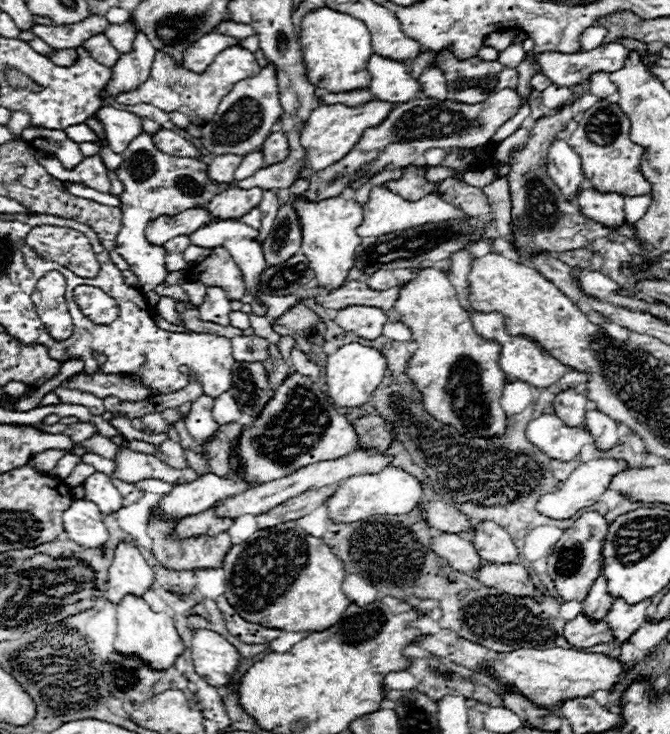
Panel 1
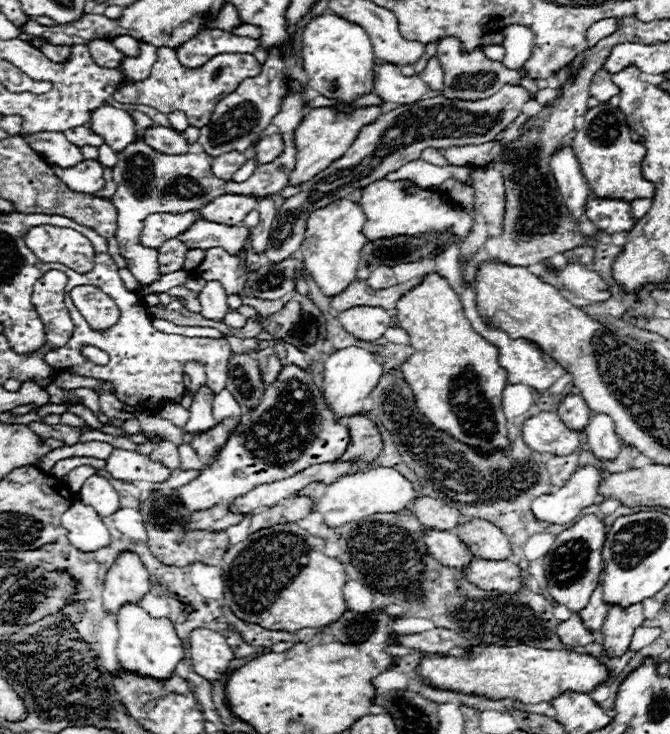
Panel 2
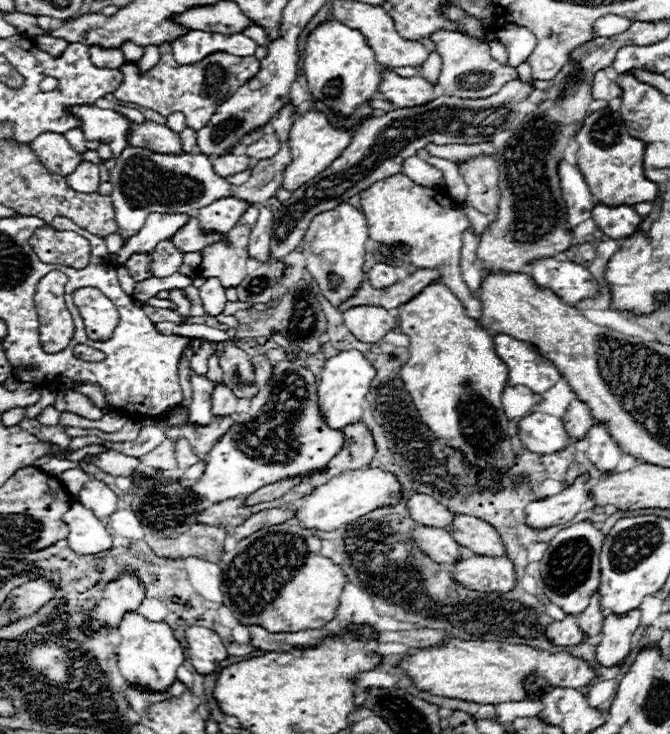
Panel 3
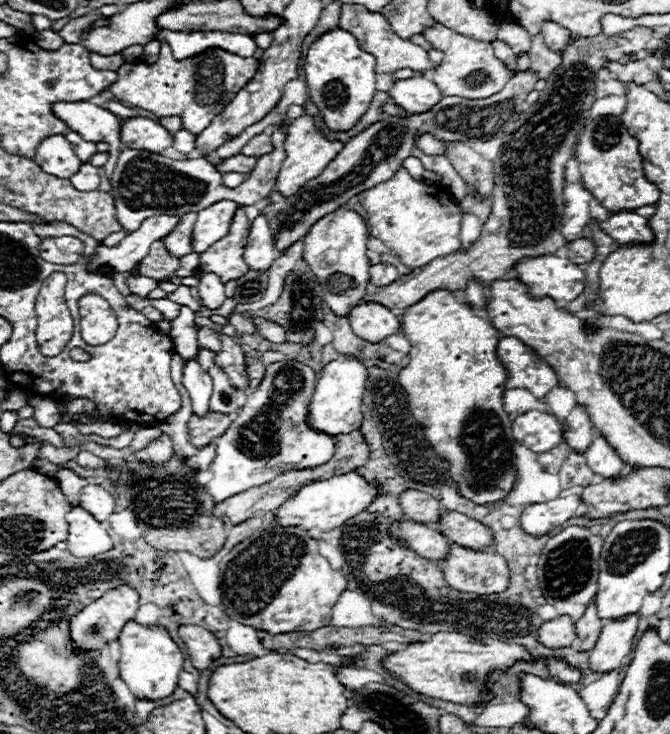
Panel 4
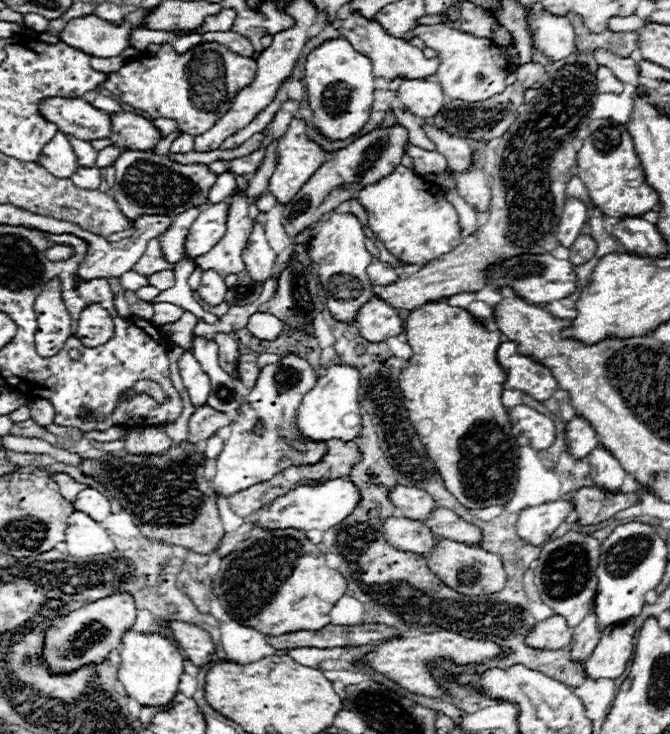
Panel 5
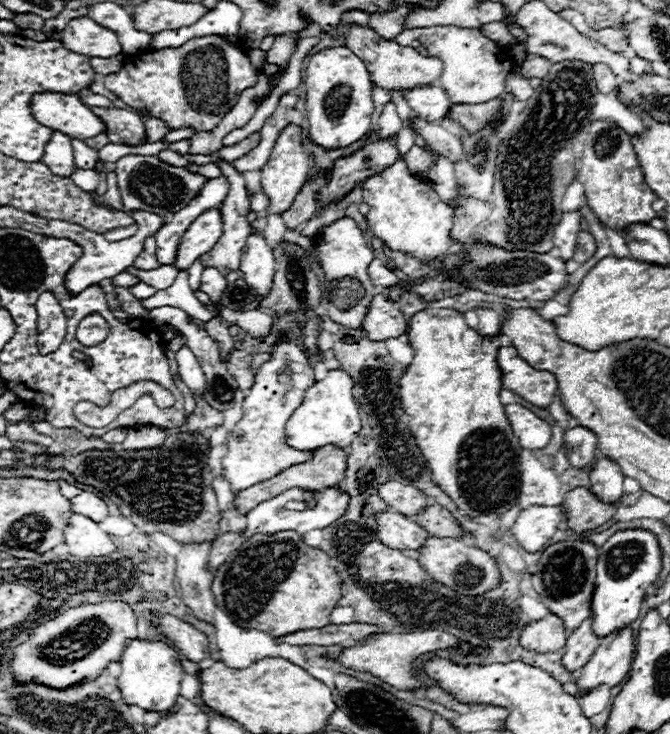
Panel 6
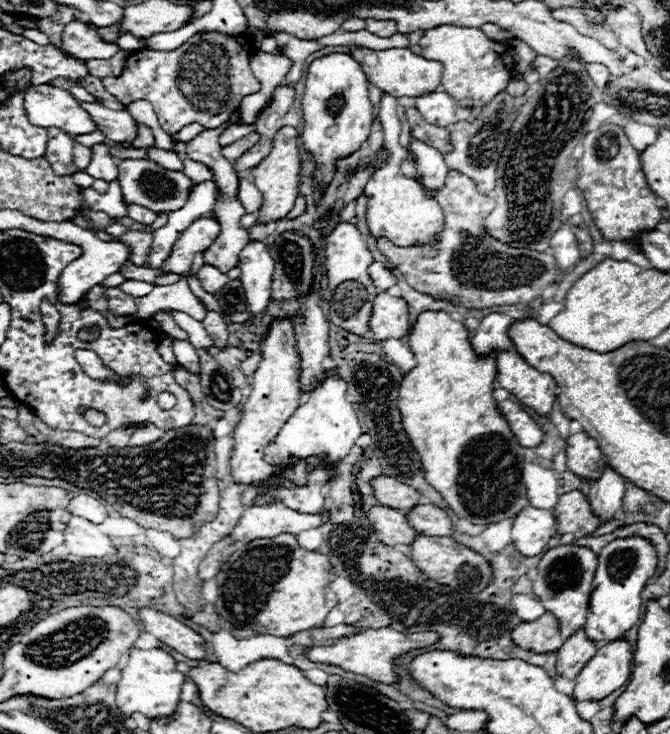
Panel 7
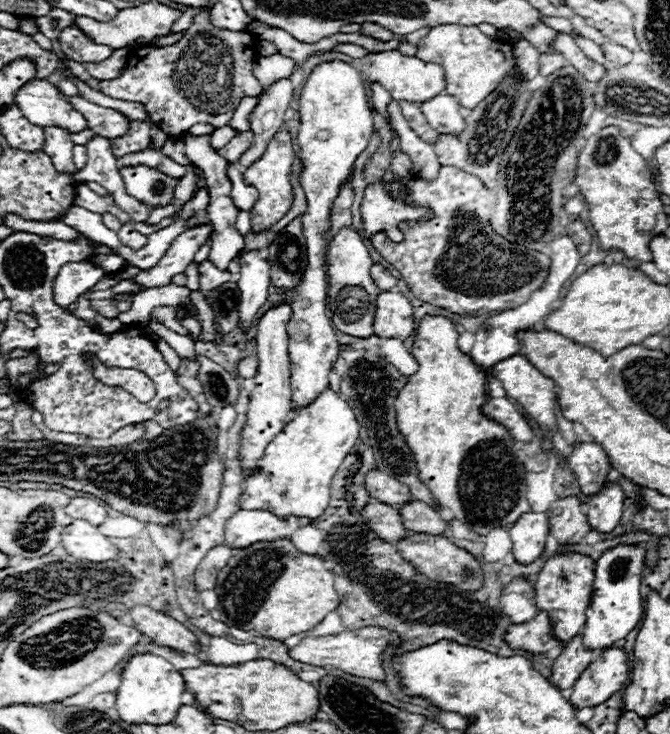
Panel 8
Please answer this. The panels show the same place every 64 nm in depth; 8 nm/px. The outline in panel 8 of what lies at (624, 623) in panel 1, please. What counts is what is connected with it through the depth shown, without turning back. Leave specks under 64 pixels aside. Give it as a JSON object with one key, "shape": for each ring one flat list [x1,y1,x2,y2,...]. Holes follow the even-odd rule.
{"shape":[[604,648,604,652,588,664,582,676,574,682,570,702,576,708,598,706,614,692,624,688,628,680,628,656,622,648]]}

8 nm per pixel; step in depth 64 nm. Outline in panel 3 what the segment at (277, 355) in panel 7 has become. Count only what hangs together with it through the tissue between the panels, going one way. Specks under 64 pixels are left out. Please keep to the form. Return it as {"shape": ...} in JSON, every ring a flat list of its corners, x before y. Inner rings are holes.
{"shape":[[284,360,276,364,268,384,260,388,258,396,254,396,254,400,250,402,250,410,246,414,240,414,230,432,226,432,226,436,212,448,212,452,208,454,210,460,206,464,202,480,196,482,190,490,196,498,208,500,212,504,248,496,266,484,274,484,288,476,308,472,310,468,326,466,342,450,342,446,344,446,342,430,328,428,320,414,316,376,310,370,302,368,298,362]]}

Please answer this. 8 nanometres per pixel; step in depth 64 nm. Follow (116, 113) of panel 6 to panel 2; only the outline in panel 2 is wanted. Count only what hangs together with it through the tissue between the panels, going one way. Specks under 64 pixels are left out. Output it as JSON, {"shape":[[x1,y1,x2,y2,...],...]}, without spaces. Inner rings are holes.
{"shape":[[154,126,154,128,148,128,142,136,154,150,162,154,188,154,190,152,190,144,186,142,186,138,172,128]]}

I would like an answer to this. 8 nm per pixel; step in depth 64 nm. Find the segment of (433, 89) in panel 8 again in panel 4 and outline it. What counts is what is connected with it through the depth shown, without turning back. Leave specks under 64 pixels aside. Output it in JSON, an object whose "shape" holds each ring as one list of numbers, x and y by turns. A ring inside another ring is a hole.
{"shape":[[342,4,338,24,340,24,340,28,346,28,348,32,354,32,354,36,358,36,360,48,366,48,366,52,374,54,378,74,382,74,382,72,390,74,390,72,396,72,400,68,412,68,412,70,420,72,420,70,428,70,432,66,432,62,428,60,428,52,414,42,402,40,390,28,390,22,380,12,370,12,368,8,364,8,360,4]]}

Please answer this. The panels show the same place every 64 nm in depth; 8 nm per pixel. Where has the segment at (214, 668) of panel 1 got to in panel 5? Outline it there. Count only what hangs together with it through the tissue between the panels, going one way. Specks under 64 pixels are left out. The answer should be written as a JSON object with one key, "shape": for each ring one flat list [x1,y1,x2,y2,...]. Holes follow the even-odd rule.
{"shape":[[172,622,170,624,172,636,178,644,182,644,182,650,188,654,188,660,194,666,204,666,214,658,214,642,210,638,210,634,194,624,188,622]]}

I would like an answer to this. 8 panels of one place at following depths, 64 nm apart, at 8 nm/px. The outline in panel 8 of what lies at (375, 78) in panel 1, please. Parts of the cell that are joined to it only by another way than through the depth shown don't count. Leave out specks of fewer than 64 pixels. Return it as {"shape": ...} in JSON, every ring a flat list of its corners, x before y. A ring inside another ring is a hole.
{"shape":[[438,94,432,100,420,104,426,122,432,128,438,128,442,134,458,134,464,128,464,118,460,116,460,104,450,94]]}

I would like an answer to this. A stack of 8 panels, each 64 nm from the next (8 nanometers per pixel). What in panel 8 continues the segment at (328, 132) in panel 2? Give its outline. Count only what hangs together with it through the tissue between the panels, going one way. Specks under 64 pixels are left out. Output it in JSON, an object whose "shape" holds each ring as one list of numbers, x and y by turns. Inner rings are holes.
{"shape":[[280,130,270,140,266,156,262,156,262,160,258,160,258,164,252,164,244,172,246,184,254,186,258,190,258,194,260,194,258,202,254,204,254,210,250,210,250,214,252,214,252,230,254,232,270,228,272,224,276,224,280,218,284,218,288,214,288,210,292,206,292,200,294,200,294,192,292,192,292,184,290,184,290,172,292,172,292,162,294,160,296,160,296,152,294,152,292,136,290,136,290,132]]}

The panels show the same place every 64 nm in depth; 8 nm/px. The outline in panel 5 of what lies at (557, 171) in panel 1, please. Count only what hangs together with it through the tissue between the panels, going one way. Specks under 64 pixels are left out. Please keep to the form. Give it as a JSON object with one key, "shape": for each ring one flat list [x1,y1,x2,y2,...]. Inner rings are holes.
{"shape":[[568,198,564,212,562,212,562,220,558,224,558,240,562,240,562,246,570,248,570,244,582,232,586,220,588,220,586,202,580,198]]}

